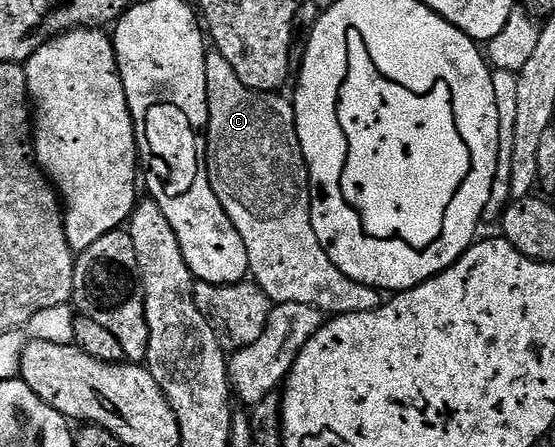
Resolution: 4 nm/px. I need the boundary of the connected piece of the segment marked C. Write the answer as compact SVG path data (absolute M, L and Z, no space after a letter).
M216 49L210 50L206 54L205 64L207 65L207 97L209 98L209 128L205 130L205 160L207 161L209 184L211 189L215 189L215 197L219 197L219 205L223 205L231 225L235 225L239 237L243 237L243 245L247 245L247 261L249 262L249 275L252 282L256 283L265 296L274 304L298 303L299 305L311 305L329 317L374 311L383 302L382 292L376 291L374 287L363 285L359 281L351 281L351 277L344 275L329 260L323 245L319 245L319 237L315 237L315 229L311 225L309 170L307 169L307 161L303 157L303 145L299 145L299 133L297 132L295 109L292 102L288 98L284 99L284 94L281 93L247 89L247 85L243 85L243 81L239 81L239 77L235 77L235 69L231 69L231 65L227 65L227 57L223 57Z

